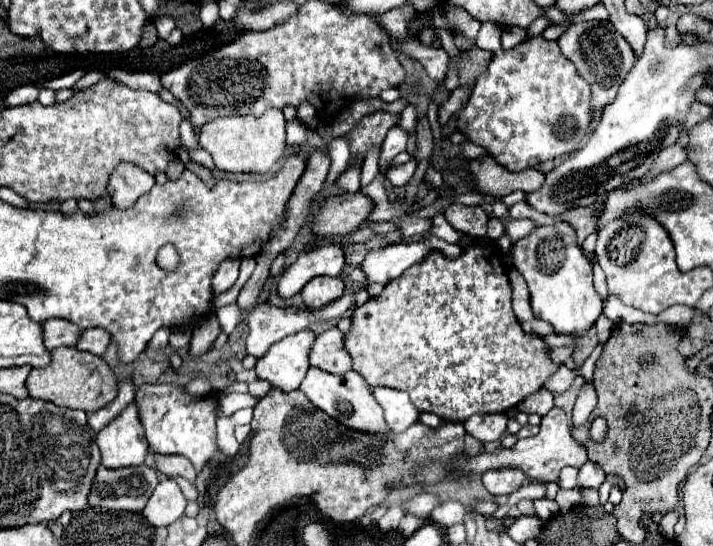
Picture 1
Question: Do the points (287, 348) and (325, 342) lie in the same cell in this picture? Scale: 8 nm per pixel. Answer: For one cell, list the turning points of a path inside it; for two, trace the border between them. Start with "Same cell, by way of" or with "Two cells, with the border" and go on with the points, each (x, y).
Two cells, with the border (311, 366), (309, 362), (309, 354), (312, 350), (312, 345), (314, 345), (314, 343), (316, 342), (317, 334)

